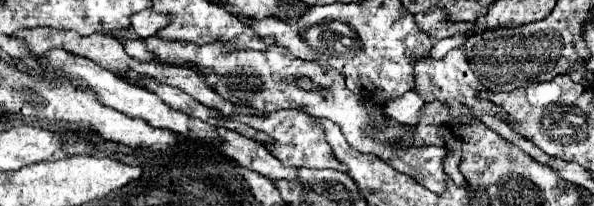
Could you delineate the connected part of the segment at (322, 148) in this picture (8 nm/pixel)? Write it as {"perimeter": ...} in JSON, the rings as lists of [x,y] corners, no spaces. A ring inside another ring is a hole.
{"perimeter":[[[276,110],[264,116],[254,116],[254,114],[240,114],[240,116],[230,116],[228,120],[236,120],[242,122],[254,130],[260,130],[264,134],[268,134],[268,142],[260,142],[264,148],[270,148],[270,152],[274,152],[274,156],[278,156],[278,160],[282,160],[282,164],[286,166],[304,166],[304,168],[332,168],[338,172],[346,172],[346,168],[342,168],[342,164],[338,164],[330,144],[326,142],[326,138],[322,136],[322,128],[318,128],[318,124],[314,124],[314,116],[306,114],[306,112],[298,112],[298,110]]]}

